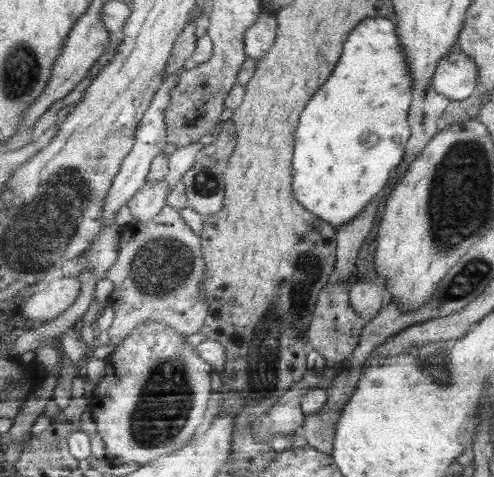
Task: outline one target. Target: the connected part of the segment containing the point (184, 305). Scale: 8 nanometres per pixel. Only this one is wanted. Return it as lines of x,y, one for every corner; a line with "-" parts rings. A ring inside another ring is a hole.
166,205
150,222
130,221
123,227
120,258
108,272
115,289
107,306
116,309
116,320
109,331
110,341
117,348
148,321
166,323
186,337
199,333
205,326
210,306
202,291
205,276
201,238
186,222
181,209

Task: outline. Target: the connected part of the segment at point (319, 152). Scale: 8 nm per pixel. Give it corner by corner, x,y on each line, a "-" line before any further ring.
364,18
362,24
350,32
332,76
314,93
301,112
291,164
294,198
335,230
371,204
372,198
389,182
390,170
403,159
405,144
411,135
408,117
414,97
414,78
407,67
406,52
399,44
395,24
386,18

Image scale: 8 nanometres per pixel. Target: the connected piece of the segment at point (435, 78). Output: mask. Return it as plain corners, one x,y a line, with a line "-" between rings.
453,48
440,59
432,75
431,85
447,102
466,100
476,92
477,74
474,61
466,57
464,52

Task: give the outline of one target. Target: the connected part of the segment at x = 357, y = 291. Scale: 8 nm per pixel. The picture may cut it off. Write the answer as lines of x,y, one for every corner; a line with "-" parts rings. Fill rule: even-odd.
358,281
350,285
348,295
350,298
350,305
361,316
361,318
368,322
379,313
382,308
383,294
386,286
374,285
372,282

